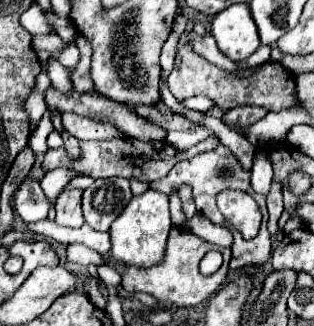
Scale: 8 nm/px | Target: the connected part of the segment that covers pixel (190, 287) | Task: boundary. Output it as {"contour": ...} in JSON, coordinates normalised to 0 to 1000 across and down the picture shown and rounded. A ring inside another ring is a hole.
{"contour":[[[551,696],[538,715],[538,745],[532,745],[532,782],[525,794],[494,813],[487,825],[430,825],[430,819],[398,819],[392,831],[392,887],[411,899],[475,899],[500,917],[519,923],[545,923],[564,942],[602,942],[602,936],[634,936],[646,923],[659,923],[666,911],[678,911],[723,862],[723,819],[729,819],[729,794],[736,794],[736,764],[710,764],[710,758],[685,758],[659,739],[646,739],[627,721],[589,715],[589,702]],[[666,770],[697,770],[710,782],[710,813],[691,837],[678,837],[672,850],[646,850],[634,837],[634,801],[653,776]]]}

